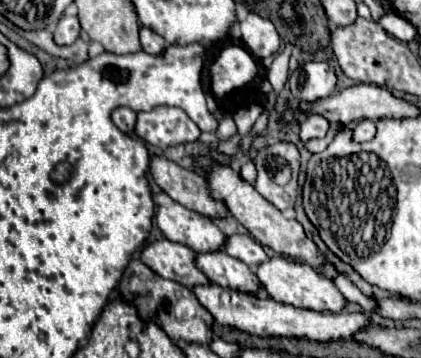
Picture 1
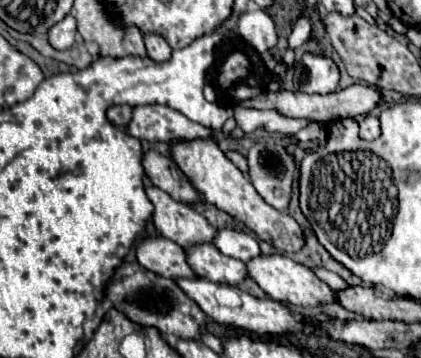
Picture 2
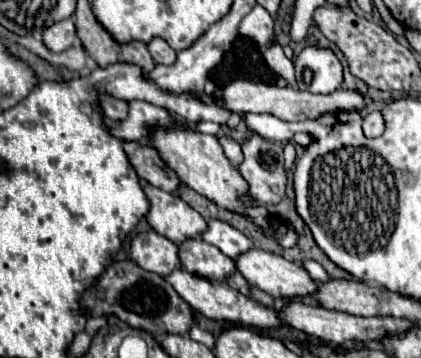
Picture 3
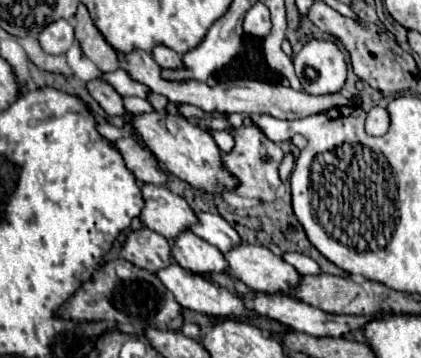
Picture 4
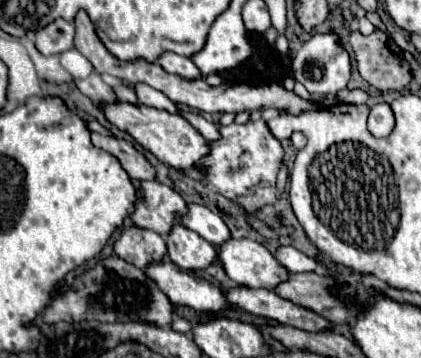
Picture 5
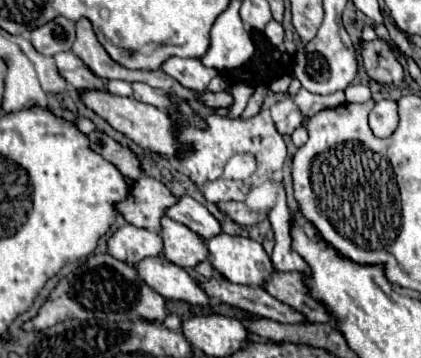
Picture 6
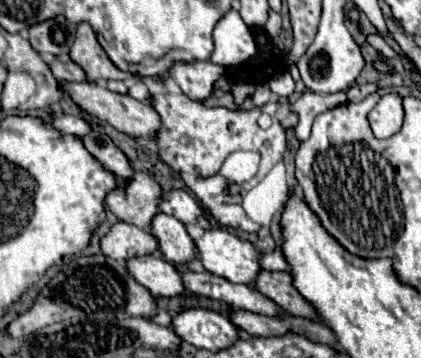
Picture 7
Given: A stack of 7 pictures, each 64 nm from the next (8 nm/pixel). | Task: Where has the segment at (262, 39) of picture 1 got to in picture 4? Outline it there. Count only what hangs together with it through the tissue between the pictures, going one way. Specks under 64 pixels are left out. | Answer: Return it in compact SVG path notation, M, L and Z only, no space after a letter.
M256 2L244 16L242 28L246 34L250 36L258 36L258 38L266 38L270 34L270 12L262 2Z

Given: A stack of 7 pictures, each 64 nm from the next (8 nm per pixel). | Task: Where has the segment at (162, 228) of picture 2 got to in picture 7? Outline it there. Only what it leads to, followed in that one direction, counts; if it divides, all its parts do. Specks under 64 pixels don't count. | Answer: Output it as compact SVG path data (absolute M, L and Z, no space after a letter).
M136 172L132 180L108 194L106 204L122 222L148 230L158 212L158 204L162 202L162 194L164 190L154 178L144 172Z

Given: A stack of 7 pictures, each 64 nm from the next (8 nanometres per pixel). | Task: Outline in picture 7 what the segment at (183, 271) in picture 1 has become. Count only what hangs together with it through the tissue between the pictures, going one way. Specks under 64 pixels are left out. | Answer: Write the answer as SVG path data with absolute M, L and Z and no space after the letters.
M118 222L100 240L100 248L108 258L118 260L118 262L126 262L136 256L154 254L158 250L158 240L152 236L152 232L136 228L134 224Z

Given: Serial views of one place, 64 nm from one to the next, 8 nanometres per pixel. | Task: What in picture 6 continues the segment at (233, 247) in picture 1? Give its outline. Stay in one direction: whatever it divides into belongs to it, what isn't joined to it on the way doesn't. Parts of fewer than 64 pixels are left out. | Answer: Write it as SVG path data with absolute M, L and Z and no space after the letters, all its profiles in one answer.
M182 196L178 200L178 204L168 210L168 216L172 220L188 226L196 234L200 234L204 240L210 240L210 238L222 234L220 222L208 212L208 208L204 204L196 202L190 196Z

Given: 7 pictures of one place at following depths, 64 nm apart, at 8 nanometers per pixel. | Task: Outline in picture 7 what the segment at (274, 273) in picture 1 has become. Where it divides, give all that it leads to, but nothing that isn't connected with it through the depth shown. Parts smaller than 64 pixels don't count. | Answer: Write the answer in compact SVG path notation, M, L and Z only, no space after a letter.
M212 228L204 232L204 236L196 240L196 246L204 268L230 282L252 284L262 270L260 250L246 240L246 256L244 256L242 254L244 240L226 230Z

